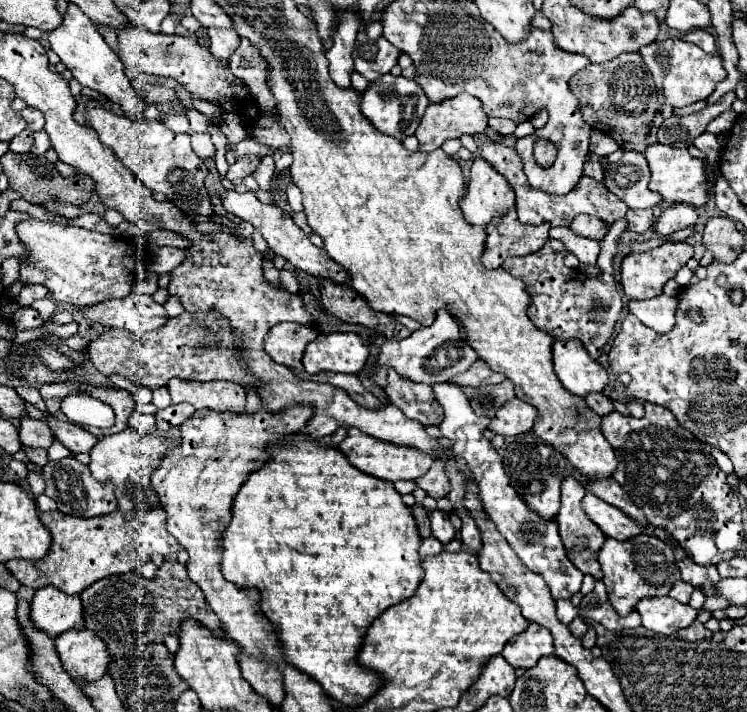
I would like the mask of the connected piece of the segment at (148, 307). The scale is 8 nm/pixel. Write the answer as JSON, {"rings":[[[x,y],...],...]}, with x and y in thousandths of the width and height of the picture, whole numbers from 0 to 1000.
{"rings":[[[174,413],[174,416],[163,419],[163,421],[145,421],[139,427],[107,433],[107,435],[110,435],[110,441],[118,449],[134,452],[134,455],[139,455],[145,461],[166,461],[166,463],[174,463],[174,466],[201,466],[201,463],[209,463],[217,455],[222,455],[222,449],[228,447],[225,438],[220,435],[220,430],[206,424],[203,416],[187,416],[187,413]]]}

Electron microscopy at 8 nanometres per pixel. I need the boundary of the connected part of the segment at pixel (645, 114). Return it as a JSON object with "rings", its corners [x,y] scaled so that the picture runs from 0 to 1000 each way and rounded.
{"rings":[[[830,76],[814,90],[787,90],[763,110],[763,126],[776,140],[782,171],[825,197],[833,211],[862,213],[878,199],[884,174],[900,163],[900,149],[881,143],[881,129],[873,104],[862,98],[857,76]]]}

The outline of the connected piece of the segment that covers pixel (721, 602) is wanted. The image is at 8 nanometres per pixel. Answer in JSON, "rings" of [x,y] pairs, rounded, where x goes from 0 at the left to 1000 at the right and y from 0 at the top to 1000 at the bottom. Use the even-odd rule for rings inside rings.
{"rings":[[[953,837],[945,840],[941,848],[941,855],[954,860],[957,857],[971,855],[976,851],[976,844],[967,837]]]}

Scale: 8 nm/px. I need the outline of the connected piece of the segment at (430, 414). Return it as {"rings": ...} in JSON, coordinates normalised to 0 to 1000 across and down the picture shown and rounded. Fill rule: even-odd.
{"rings":[[[519,528],[519,542],[514,545],[522,565],[535,573],[546,587],[562,593],[565,598],[586,598],[592,593],[594,576],[589,576],[581,562],[581,551],[570,539],[552,539],[530,528]]]}

